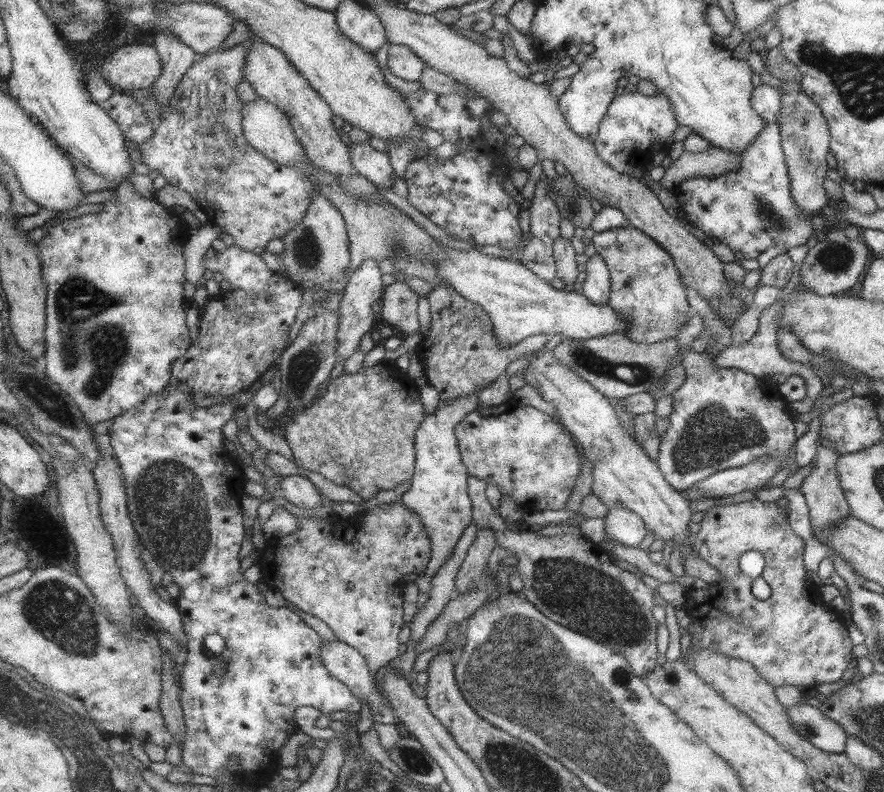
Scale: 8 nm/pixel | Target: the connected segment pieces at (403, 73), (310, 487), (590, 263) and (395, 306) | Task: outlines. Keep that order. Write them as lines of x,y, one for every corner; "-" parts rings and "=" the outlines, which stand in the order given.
389,45
387,66
393,76
415,82
425,69
425,62
409,47
=
295,474
295,476
282,477
279,484
280,492
278,494
291,502
297,511
323,505
321,503
323,495
305,476
=
595,253
585,263
585,270
580,275
581,295
595,304
608,303
610,276
605,261
=
404,282
387,286
378,307
381,318
400,336
415,334
419,328
415,313
418,298

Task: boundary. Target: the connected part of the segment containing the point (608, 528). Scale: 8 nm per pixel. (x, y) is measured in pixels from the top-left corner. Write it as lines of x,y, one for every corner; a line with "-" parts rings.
623,506
609,508
603,518
605,518
603,532
606,538
620,545
638,547
647,534
647,527
640,515

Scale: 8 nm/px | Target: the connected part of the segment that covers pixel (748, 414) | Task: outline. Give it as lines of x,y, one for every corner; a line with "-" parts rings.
697,314
678,330
679,345
684,348
680,364
685,380
670,394
669,428
660,438
656,458
661,474
680,492
713,473
752,463
765,455
773,457
782,469
787,464
787,450
795,442
793,422
773,384
736,368
712,365
710,355
691,351
692,337
703,330

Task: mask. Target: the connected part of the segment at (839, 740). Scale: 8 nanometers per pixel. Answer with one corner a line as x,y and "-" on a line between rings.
803,702
784,709
793,728
814,747
826,753
841,754
847,745
842,726

